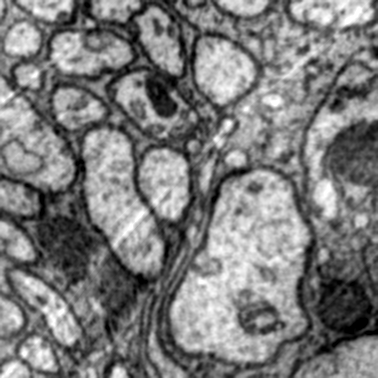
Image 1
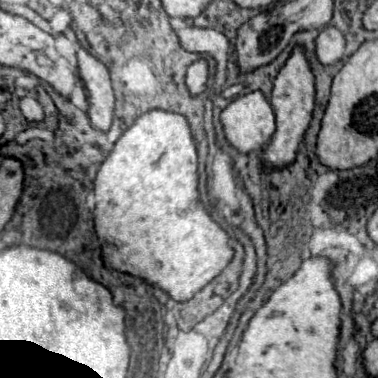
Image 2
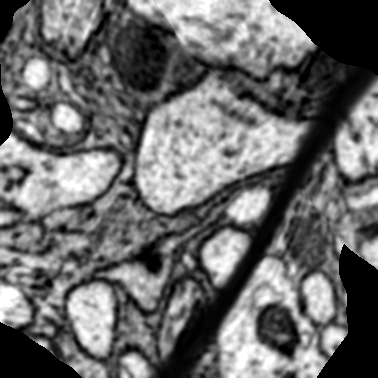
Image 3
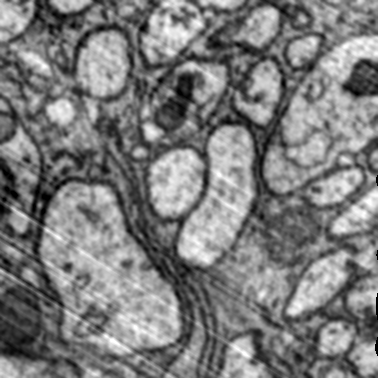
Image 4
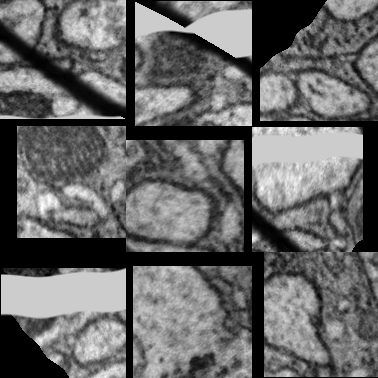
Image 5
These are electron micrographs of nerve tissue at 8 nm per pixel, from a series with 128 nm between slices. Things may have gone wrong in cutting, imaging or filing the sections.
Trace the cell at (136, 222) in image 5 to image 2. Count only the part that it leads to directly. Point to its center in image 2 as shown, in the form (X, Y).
(249, 121)

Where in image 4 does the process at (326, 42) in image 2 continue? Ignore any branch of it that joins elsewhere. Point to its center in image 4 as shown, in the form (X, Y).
(258, 97)

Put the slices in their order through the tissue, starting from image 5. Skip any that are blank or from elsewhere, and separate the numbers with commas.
5, 1, 4, 3, 2

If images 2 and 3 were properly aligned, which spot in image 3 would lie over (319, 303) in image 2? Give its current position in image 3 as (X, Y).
(376, 169)

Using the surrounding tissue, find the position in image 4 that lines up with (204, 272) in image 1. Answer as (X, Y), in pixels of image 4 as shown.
(133, 276)

